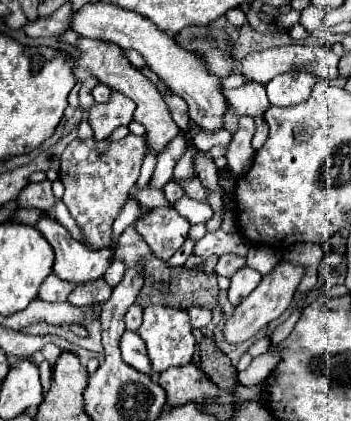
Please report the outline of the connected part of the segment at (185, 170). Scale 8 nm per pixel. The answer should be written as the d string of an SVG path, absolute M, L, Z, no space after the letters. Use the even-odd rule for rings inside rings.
M186 136L186 142L188 142L188 150L186 150L186 154L182 156L182 160L180 160L180 162L176 164L176 168L174 168L174 178L176 178L176 180L182 180L182 178L194 178L192 158L194 158L194 154L196 154L198 150L196 150L196 146L194 146L192 136Z

